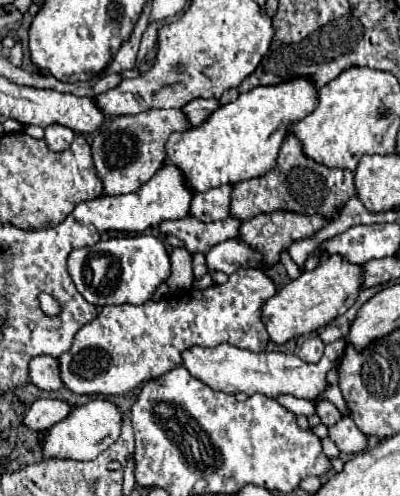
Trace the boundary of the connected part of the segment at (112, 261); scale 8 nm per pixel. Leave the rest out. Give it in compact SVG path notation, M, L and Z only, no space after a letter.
M152 234L110 238L72 250L68 256L68 274L76 290L98 308L110 304L144 304L152 298L154 290L170 278L170 256L164 242Z

